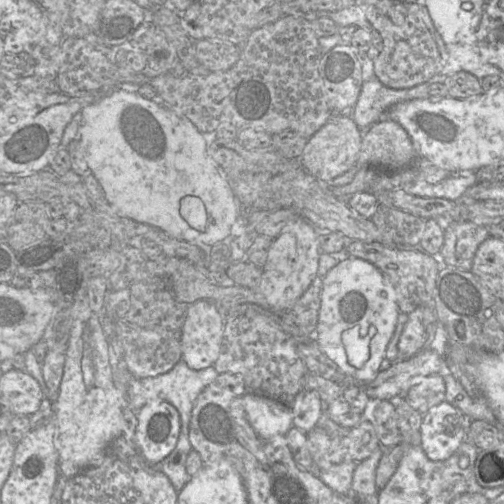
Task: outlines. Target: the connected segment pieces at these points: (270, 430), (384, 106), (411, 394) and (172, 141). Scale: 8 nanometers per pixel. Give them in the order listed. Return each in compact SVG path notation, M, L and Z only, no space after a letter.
M254 392L245 393L242 400L247 418L260 437L286 435L293 426L287 403Z
M375 77L365 80L351 117L360 130L368 129L372 124L384 118L394 105L414 99L428 98L428 83L422 83L407 89L386 87Z
M441 374L429 375L413 385L404 395L406 401L422 415L445 400L446 387Z
M123 88L112 89L98 101L86 105L81 113L82 121L79 132L79 141L83 147L84 156L91 173L97 178L104 189L106 201L111 205L118 216L156 226L174 238L196 245L207 244L214 246L222 242L231 234L240 215L240 202L236 197L230 181L224 175L223 170L216 164L208 152L207 137L210 136L216 139L216 131L204 134L188 119L168 106L144 98L135 91Z

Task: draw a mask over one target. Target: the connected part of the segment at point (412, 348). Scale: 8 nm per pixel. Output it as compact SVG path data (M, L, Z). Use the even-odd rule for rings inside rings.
M432 305L416 308L409 313L398 342L400 359L407 359L416 355L425 342L426 325L436 319Z

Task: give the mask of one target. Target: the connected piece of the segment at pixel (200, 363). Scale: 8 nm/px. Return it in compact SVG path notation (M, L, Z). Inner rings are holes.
M210 300L187 306L181 335L182 360L193 370L213 366L219 357L225 321Z

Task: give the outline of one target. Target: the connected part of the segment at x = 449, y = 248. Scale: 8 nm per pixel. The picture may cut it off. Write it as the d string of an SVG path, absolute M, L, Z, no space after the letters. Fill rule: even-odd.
M472 222L444 224L444 243L440 253L446 266L470 271L479 245L489 236L487 227Z

